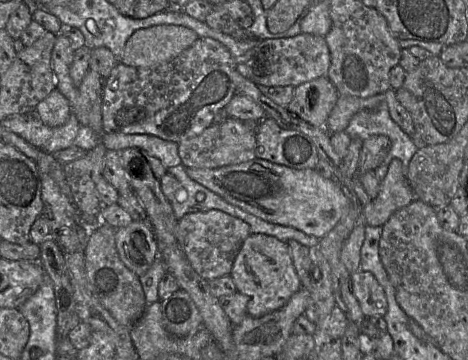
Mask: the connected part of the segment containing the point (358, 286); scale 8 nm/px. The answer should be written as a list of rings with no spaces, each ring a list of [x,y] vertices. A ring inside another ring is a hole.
[[[371,272],[352,273],[351,285],[365,318],[385,316],[388,310],[385,291]]]

